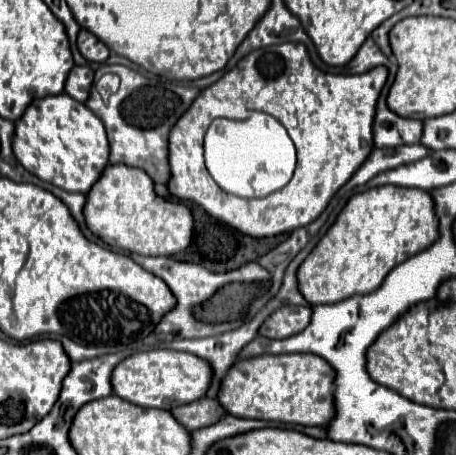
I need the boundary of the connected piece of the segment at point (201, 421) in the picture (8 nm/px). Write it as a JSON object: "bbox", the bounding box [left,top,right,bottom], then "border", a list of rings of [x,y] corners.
{"bbox":[172,399,228,431],"border":[[[200,399],[188,405],[180,405],[172,409],[172,415],[190,431],[204,429],[208,425],[214,425],[214,421],[220,421],[220,417],[228,415],[226,409],[216,399]]]}

